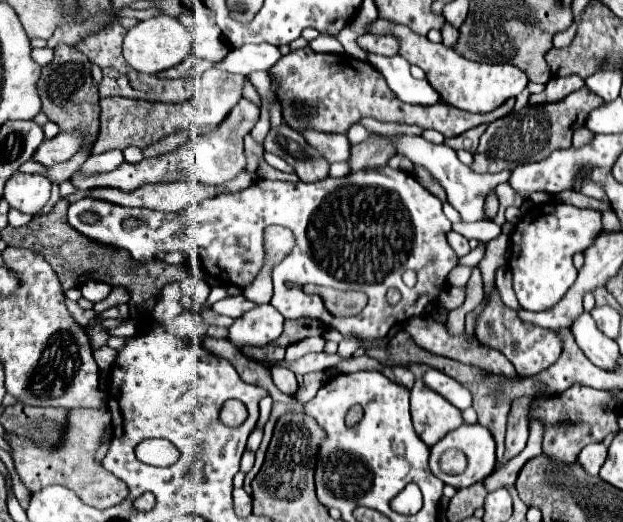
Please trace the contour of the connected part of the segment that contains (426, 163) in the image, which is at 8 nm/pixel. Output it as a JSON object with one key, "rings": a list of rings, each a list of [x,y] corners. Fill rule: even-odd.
{"rings":[[[400,136],[396,140],[396,148],[400,154],[408,156],[414,164],[422,164],[426,170],[432,172],[432,176],[444,186],[446,194],[448,194],[448,202],[460,212],[464,222],[478,222],[484,220],[484,198],[496,188],[496,184],[500,184],[502,180],[506,180],[510,176],[508,170],[500,172],[500,174],[476,174],[472,172],[468,166],[464,166],[456,152],[446,146],[446,144],[430,144],[426,142],[422,136]]]}

